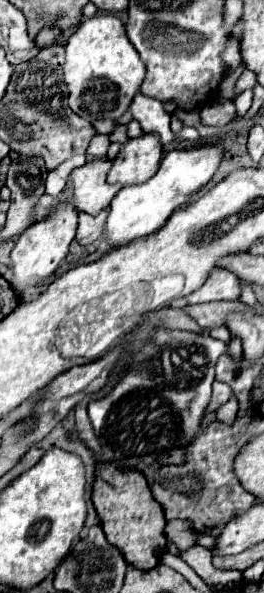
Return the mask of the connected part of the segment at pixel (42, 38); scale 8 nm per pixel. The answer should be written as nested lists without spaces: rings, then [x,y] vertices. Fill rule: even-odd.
[[[43,27],[43,29],[39,31],[39,35],[37,35],[35,41],[37,41],[39,47],[47,47],[47,45],[51,45],[51,43],[59,43],[59,41],[61,41],[61,31],[55,29],[55,27]]]

